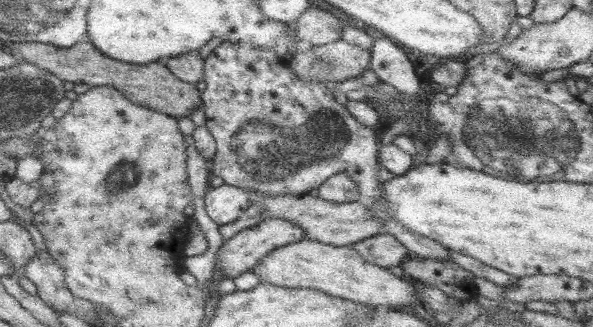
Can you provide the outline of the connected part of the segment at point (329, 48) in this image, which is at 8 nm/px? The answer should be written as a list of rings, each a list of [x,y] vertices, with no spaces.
[[[339,39],[296,51],[287,66],[306,82],[344,81],[369,69],[371,52]]]

